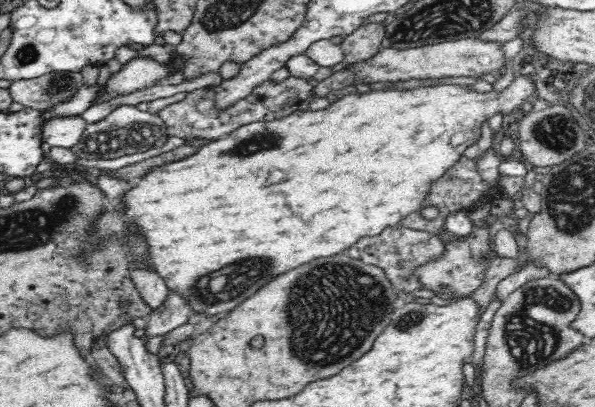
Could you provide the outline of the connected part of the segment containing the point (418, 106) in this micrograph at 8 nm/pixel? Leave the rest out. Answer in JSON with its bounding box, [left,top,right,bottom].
[94,74,534,316]

